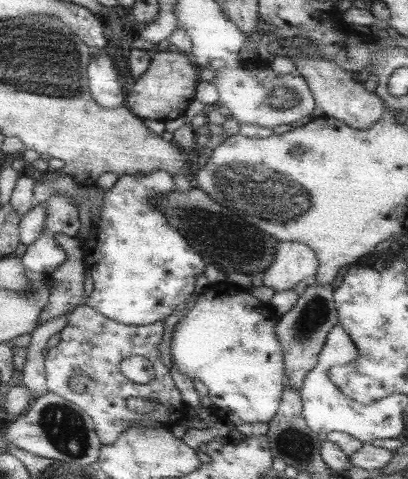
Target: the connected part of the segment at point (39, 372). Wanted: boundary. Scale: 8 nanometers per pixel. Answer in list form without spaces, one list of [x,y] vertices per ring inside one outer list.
[[[67,310],[60,318],[49,320],[37,326],[31,332],[31,343],[26,352],[27,359],[16,381],[30,391],[33,400],[47,393],[45,379],[47,344],[50,337],[59,333],[67,325],[67,314],[70,311]]]

